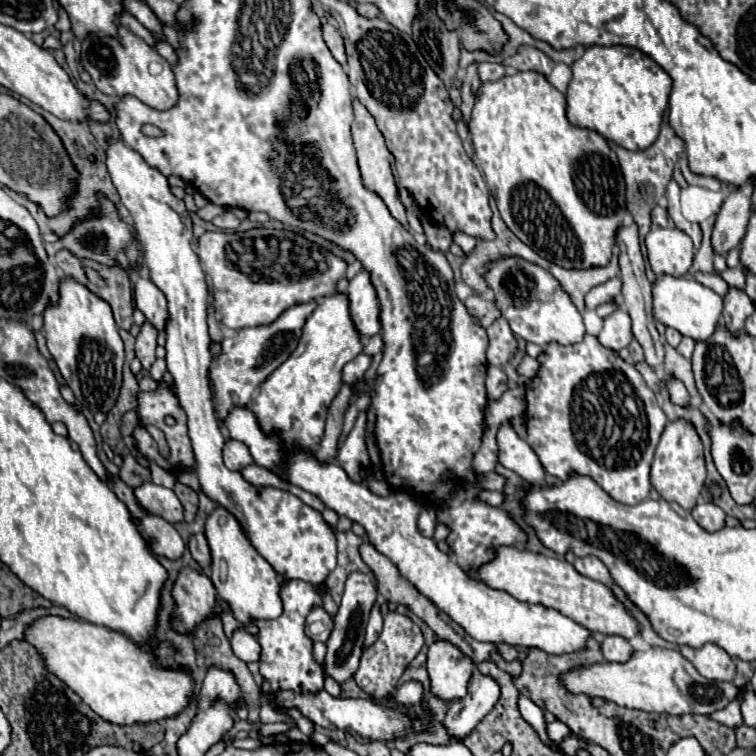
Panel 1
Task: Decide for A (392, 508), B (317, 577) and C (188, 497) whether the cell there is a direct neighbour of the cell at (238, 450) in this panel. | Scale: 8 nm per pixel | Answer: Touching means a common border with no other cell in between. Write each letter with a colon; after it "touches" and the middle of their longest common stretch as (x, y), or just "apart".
A: touches (245, 445)
B: touches (223, 460)
C: apart

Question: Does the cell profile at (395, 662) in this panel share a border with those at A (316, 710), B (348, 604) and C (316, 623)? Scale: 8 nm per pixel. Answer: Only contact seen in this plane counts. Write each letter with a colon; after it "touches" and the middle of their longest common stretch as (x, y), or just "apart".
A: touches (386, 697)
B: touches (358, 663)
C: apart

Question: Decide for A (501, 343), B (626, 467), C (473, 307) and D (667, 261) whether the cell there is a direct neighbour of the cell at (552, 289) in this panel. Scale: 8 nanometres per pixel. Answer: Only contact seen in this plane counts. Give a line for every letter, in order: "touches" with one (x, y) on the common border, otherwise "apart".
A: touches (509, 325)
B: touches (566, 345)
C: touches (496, 304)
D: apart

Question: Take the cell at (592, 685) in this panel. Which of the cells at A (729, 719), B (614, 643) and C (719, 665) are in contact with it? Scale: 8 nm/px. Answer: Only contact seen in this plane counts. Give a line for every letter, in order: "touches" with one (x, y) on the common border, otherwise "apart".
A: touches (726, 705)
B: touches (622, 661)
C: touches (698, 671)

